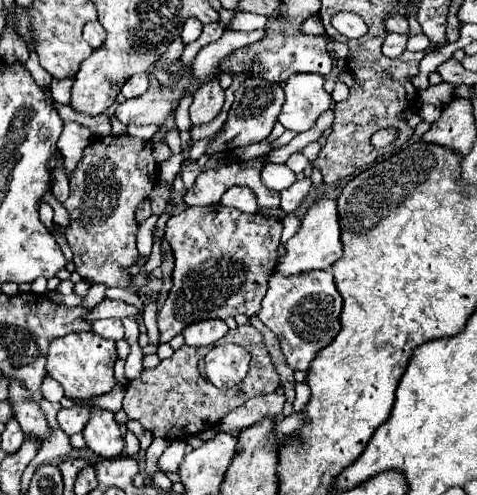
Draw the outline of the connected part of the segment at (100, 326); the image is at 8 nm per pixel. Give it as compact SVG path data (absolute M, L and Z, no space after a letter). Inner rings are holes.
M99 319L99 321L93 321L91 331L95 335L99 335L99 337L105 337L105 339L113 339L113 341L123 339L121 319Z

